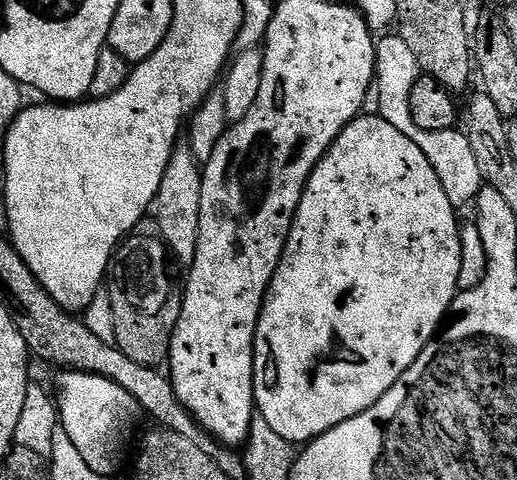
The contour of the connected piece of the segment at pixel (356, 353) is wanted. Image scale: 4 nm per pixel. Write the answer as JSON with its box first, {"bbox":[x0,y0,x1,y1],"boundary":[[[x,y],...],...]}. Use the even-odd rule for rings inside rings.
{"bbox":[254,114,462,445],"boundary":[[[359,114],[355,119],[349,121],[346,129],[342,129],[342,133],[338,133],[338,137],[332,142],[328,152],[318,161],[318,165],[312,171],[312,176],[308,178],[308,188],[304,190],[304,196],[296,210],[296,216],[292,222],[292,228],[280,258],[280,264],[270,281],[268,293],[264,296],[264,304],[260,307],[260,320],[256,326],[256,340],[254,341],[254,397],[256,398],[256,411],[262,417],[266,417],[270,429],[274,429],[274,433],[278,433],[278,437],[282,437],[287,443],[293,445],[307,445],[313,439],[318,438],[319,435],[325,435],[330,429],[334,429],[338,425],[342,425],[346,421],[366,413],[366,409],[370,409],[376,404],[397,383],[402,377],[402,373],[406,373],[406,369],[410,369],[410,365],[414,365],[414,361],[430,340],[436,338],[446,316],[451,312],[452,303],[456,300],[458,294],[458,269],[462,266],[462,245],[460,244],[461,224],[456,223],[456,215],[458,215],[457,208],[450,205],[450,197],[446,197],[445,191],[442,190],[442,181],[438,181],[438,173],[434,173],[434,165],[430,165],[430,161],[426,161],[426,153],[422,153],[422,149],[418,149],[418,145],[414,145],[414,141],[410,141],[410,137],[406,137],[406,133],[402,133],[399,129],[394,129],[394,125],[390,125],[390,121],[383,119],[380,114]]]}

